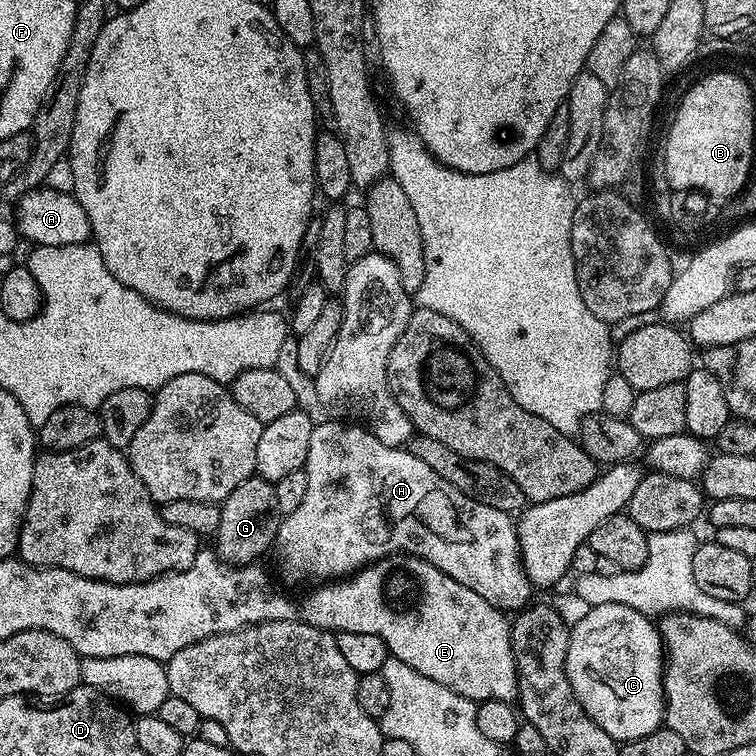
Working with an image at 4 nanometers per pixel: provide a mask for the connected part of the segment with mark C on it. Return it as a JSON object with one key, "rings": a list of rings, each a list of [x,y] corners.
{"rings":[[[621,604],[594,606],[588,608],[585,613],[585,616],[577,624],[571,625],[568,634],[568,649],[566,650],[566,674],[570,678],[570,686],[574,690],[578,702],[584,707],[586,714],[590,714],[590,718],[594,718],[594,722],[598,722],[598,726],[602,726],[602,730],[606,730],[606,734],[610,734],[610,738],[614,738],[617,742],[642,738],[642,734],[654,734],[654,730],[658,730],[664,724],[664,662],[666,653],[659,627],[654,623],[653,617],[643,616],[638,610]]]}

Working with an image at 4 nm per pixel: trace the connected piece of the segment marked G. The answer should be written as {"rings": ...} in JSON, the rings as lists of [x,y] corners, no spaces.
{"rings":[[[253,474],[249,480],[242,482],[242,486],[234,490],[234,494],[222,501],[222,522],[218,522],[218,530],[214,537],[214,551],[220,559],[237,566],[250,564],[259,561],[260,555],[268,547],[273,547],[281,521],[278,515],[278,498],[274,498],[275,489],[273,481],[263,480],[262,477]]]}

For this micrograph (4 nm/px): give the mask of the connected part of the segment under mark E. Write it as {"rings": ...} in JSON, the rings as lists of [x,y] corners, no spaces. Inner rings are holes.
{"rings":[[[397,554],[395,556],[383,556],[380,560],[375,560],[373,564],[366,564],[358,572],[352,573],[351,576],[343,577],[339,580],[321,583],[304,601],[300,604],[299,619],[310,626],[324,628],[330,633],[353,632],[354,634],[378,634],[382,642],[386,642],[388,655],[393,660],[406,662],[410,670],[418,670],[418,674],[426,674],[426,678],[434,678],[442,686],[454,690],[459,696],[465,696],[467,700],[501,700],[507,704],[512,704],[518,697],[518,674],[516,673],[516,663],[514,662],[514,650],[512,649],[512,626],[509,617],[501,609],[494,607],[482,594],[474,594],[470,586],[462,586],[450,574],[442,574],[438,566],[423,560],[421,556],[410,556],[407,554]]]}

